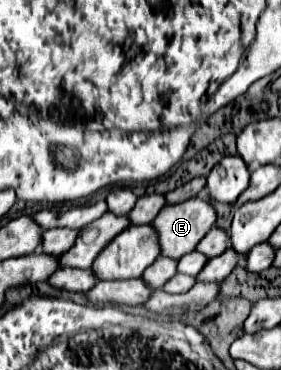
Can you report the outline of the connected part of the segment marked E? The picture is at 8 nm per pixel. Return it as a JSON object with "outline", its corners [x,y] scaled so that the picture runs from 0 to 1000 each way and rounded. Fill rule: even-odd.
{"outline":[[[712,532],[633,554],[591,554],[541,597],[569,635],[577,689],[641,700],[648,689],[690,678],[705,651],[719,651],[719,641],[769,608],[769,592],[769,565]]]}

